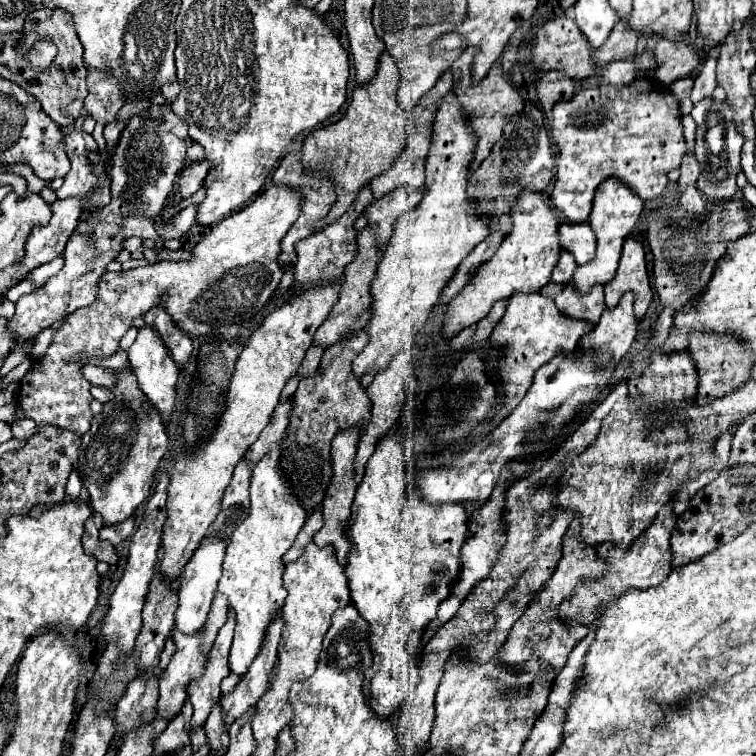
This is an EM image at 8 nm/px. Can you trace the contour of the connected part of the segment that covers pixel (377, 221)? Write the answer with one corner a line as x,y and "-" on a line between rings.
404,185
384,195
382,199
374,201
372,205
368,205
366,209
368,223
376,225
376,247
378,249
384,249
388,245
398,217
416,209
416,205
420,203
420,197
422,197
422,189
414,191

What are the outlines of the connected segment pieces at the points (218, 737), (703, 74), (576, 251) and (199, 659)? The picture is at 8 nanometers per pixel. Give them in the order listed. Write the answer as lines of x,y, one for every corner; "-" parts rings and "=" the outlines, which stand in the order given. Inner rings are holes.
220,705
216,709
212,709
212,713
208,715
208,719
204,723
204,731
206,731
206,741
210,747
210,753
228,749
228,729
224,727
=
708,57
706,63
702,65
692,89
692,103
706,99
716,89
716,61
718,61
716,57
=
560,223
560,245
564,251
570,251
578,265
586,265
592,261
596,251
596,237
588,223
584,225
572,225
572,223
=
172,633
176,641
176,653
170,665
158,675
158,701
156,717
172,719
180,713
186,701
186,689
204,673
206,657
200,653
200,633
196,637
184,637
184,633

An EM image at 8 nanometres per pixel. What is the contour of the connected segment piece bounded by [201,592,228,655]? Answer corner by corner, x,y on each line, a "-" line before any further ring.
216,593
212,601
207,621
204,626
201,650
207,655
217,637
218,631
227,620
227,597
222,593

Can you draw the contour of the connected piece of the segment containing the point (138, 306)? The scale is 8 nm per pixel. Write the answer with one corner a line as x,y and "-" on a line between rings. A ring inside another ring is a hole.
272,185
256,201
222,219
202,237
188,261
160,261
130,271
104,273
96,285
94,303
66,319
46,353
36,359
36,365
32,361
32,367
22,377
16,403
24,409
24,417
84,435
92,421
92,395
90,383
82,375
86,361
80,361
78,355
112,357
132,321
146,315
154,305
164,305
166,313
188,337
202,337
224,325
248,323
264,309
284,275
278,265
280,239
296,221
296,213
300,213
296,197

